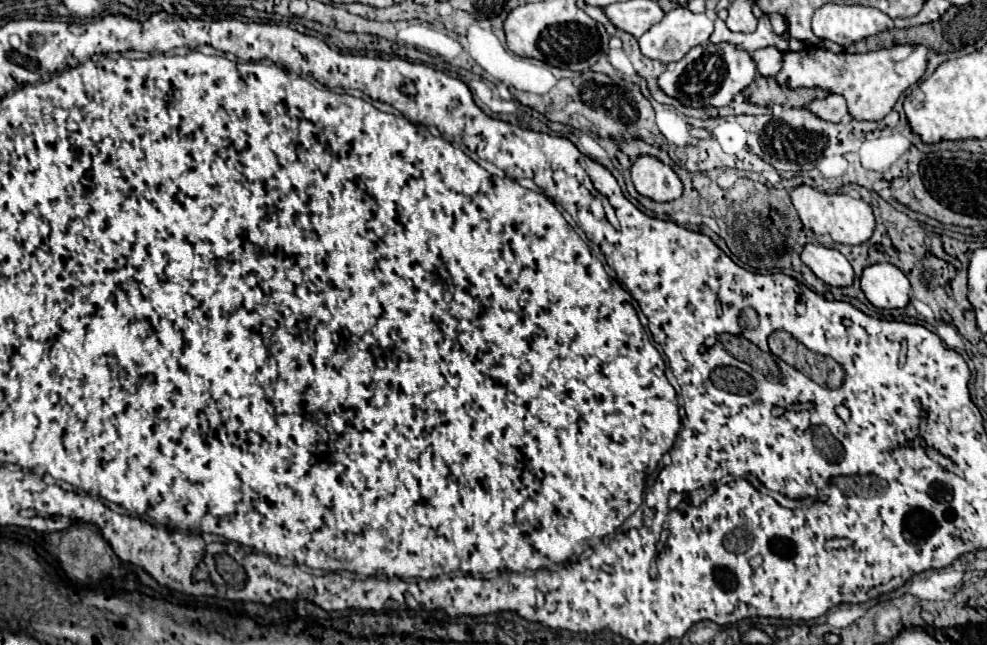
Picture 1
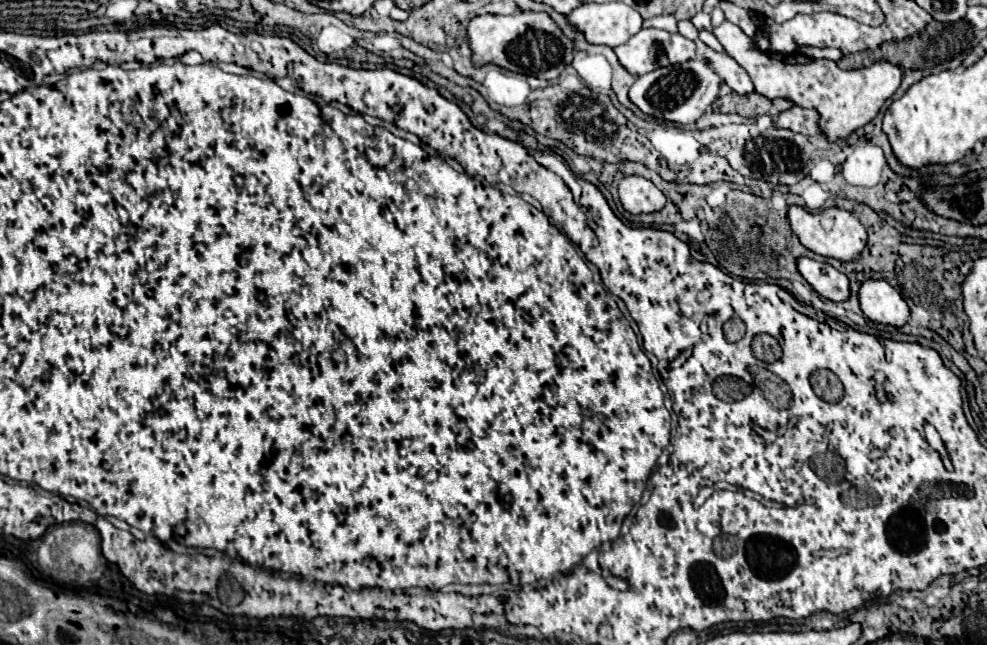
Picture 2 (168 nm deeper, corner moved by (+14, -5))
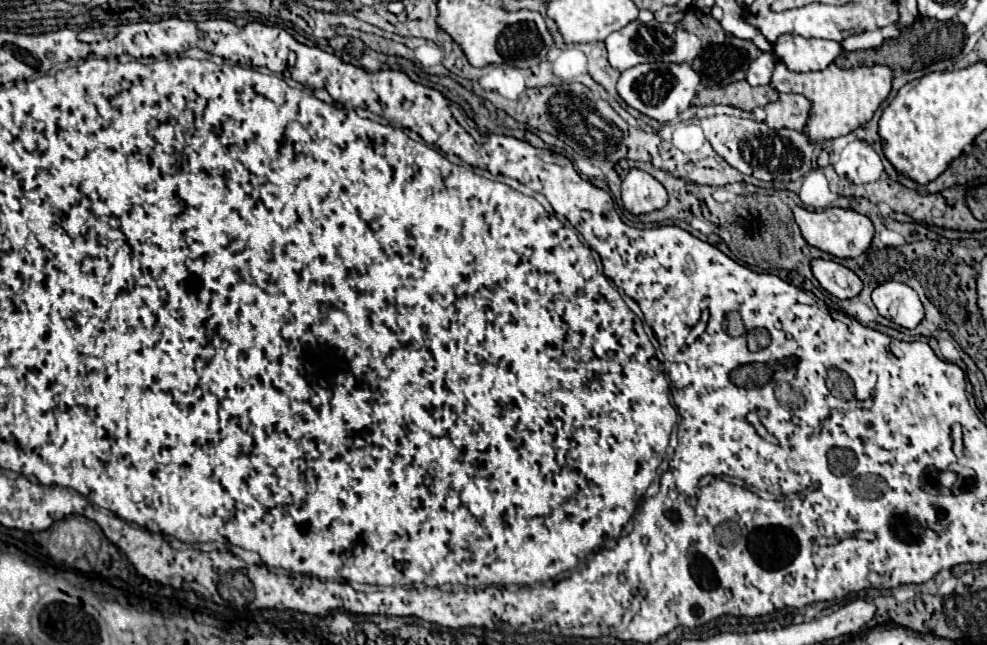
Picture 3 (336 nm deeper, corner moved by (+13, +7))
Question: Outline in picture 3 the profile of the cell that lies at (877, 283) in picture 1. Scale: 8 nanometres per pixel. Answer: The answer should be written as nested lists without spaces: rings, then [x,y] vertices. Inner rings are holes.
[[[885,281],[877,285],[871,293],[871,299],[879,315],[907,329],[917,327],[925,315],[917,293],[909,285],[899,281]]]

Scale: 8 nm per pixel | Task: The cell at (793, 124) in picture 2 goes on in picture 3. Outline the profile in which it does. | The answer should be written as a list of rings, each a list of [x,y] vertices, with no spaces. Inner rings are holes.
[[[781,93],[779,101],[769,103],[765,107],[767,111],[767,119],[765,123],[773,129],[797,129],[803,131],[809,119],[809,111],[811,111],[811,101],[803,95],[795,95],[795,93]]]

